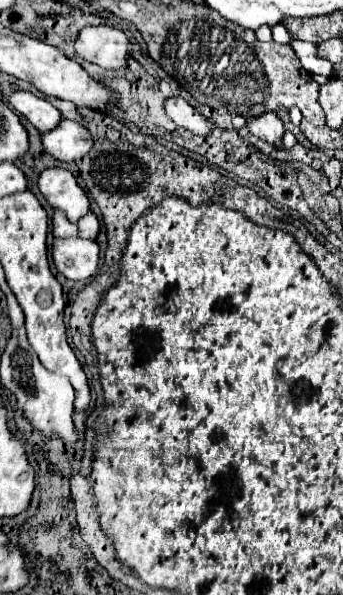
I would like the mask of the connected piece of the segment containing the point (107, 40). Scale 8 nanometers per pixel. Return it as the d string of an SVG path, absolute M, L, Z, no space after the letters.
M98 25L84 27L74 43L76 55L102 69L118 69L128 59L128 37L124 31Z

